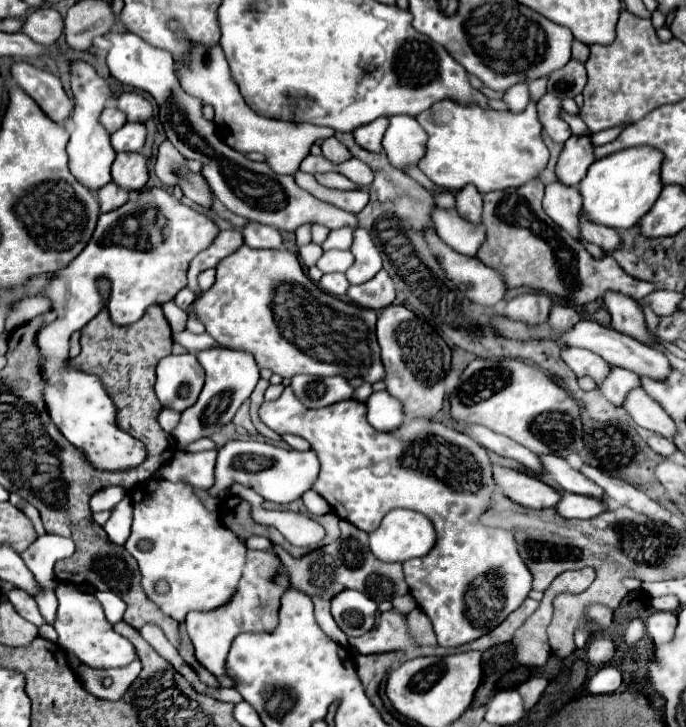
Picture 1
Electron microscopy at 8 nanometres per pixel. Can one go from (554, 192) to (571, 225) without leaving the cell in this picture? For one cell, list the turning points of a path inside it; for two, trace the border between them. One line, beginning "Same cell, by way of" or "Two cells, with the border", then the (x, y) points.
Same cell, by way of (557, 209)

